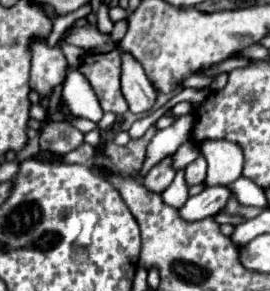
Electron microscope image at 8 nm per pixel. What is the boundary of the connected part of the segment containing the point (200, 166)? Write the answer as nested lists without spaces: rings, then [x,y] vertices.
[[[198,156],[192,164],[186,166],[186,182],[194,186],[194,184],[202,184],[204,180],[206,180],[206,160]]]

